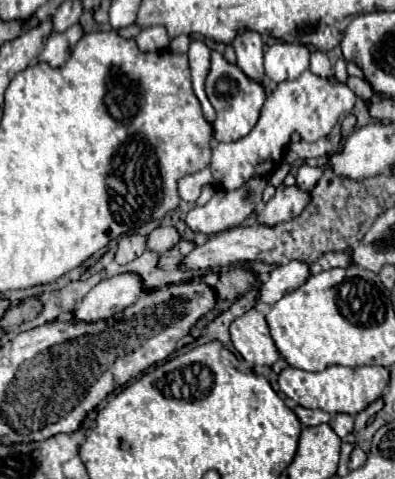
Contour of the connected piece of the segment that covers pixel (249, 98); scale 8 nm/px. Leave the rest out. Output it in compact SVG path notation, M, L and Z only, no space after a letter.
M217 51L211 53L211 71L205 81L205 91L207 97L215 109L215 121L213 121L213 135L217 141L237 141L245 137L257 123L261 107L267 99L265 91L261 85L253 83L237 65L231 65L225 61L223 55Z

